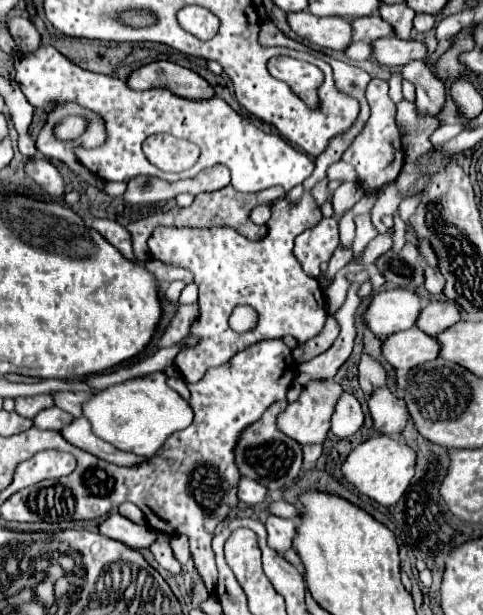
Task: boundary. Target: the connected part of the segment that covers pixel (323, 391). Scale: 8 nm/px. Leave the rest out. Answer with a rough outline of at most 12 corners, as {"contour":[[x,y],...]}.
{"contour":[[334,380],[308,382],[278,416],[278,428],[302,446],[328,436]]}

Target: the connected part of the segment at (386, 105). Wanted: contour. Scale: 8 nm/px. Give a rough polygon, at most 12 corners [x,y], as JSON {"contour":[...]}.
{"contour":[[388,82],[366,86],[370,118],[342,154],[364,192],[404,166],[402,130]]}

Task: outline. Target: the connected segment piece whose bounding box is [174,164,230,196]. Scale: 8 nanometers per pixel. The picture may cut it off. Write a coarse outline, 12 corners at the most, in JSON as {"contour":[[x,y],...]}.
{"contour":[[222,164],[202,170],[192,180],[174,182],[180,192],[214,192],[230,184],[230,170]]}

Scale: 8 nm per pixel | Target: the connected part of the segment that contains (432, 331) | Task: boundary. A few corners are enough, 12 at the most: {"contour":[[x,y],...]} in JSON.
{"contour":[[434,300],[420,310],[416,328],[428,336],[460,320],[454,302]]}

